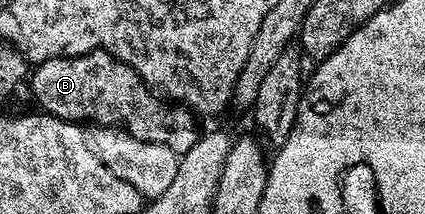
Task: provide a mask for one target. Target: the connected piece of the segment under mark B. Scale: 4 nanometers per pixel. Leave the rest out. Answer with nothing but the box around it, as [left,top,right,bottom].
[28,50,199,156]

